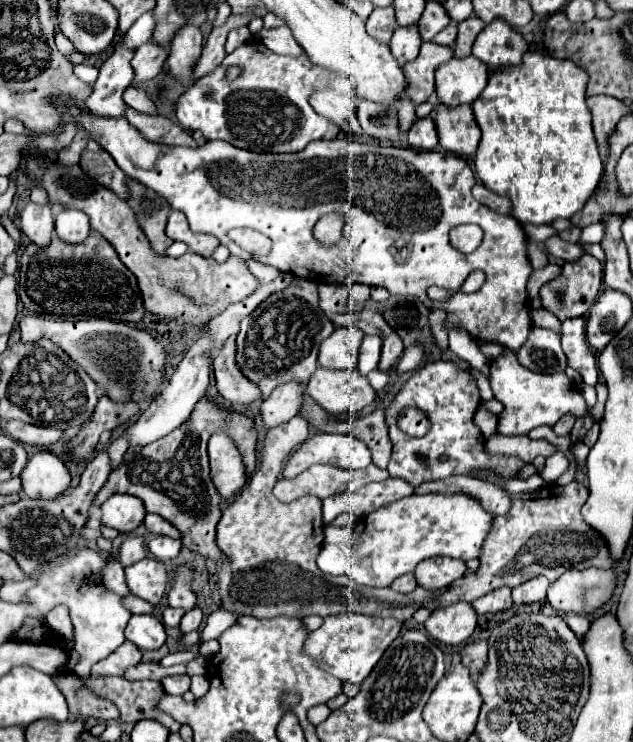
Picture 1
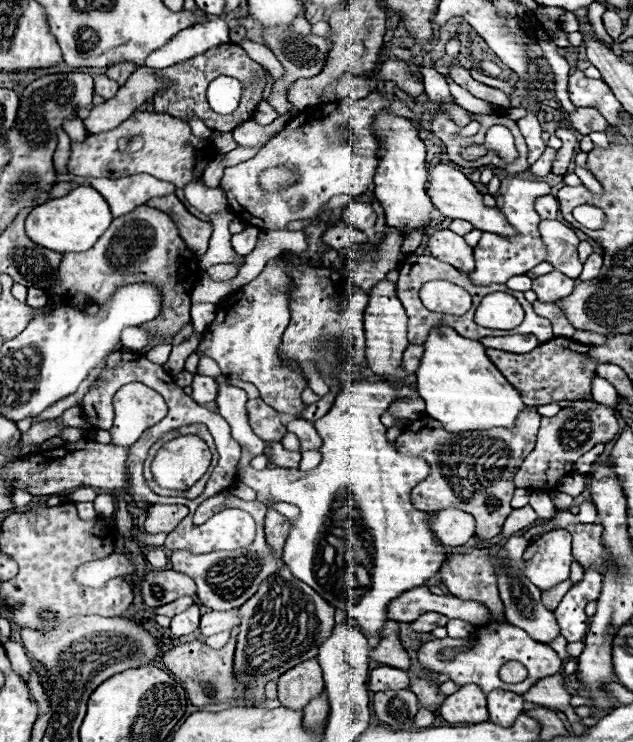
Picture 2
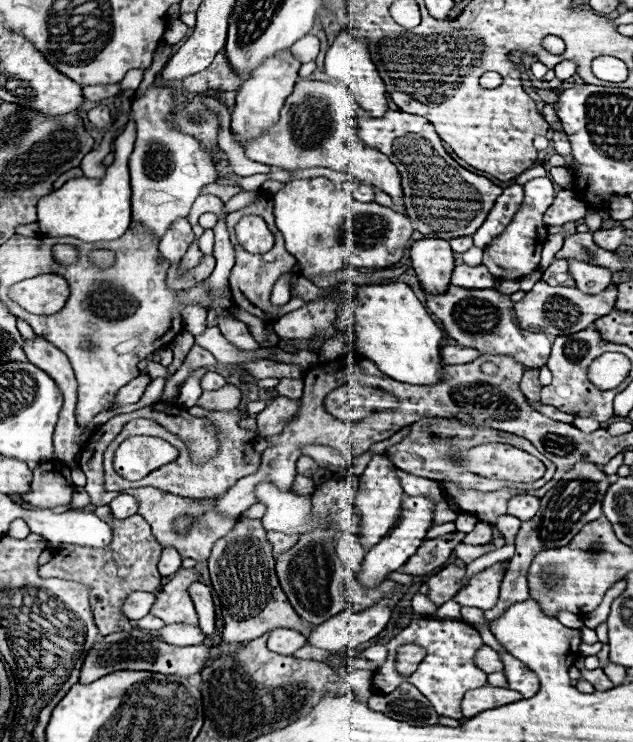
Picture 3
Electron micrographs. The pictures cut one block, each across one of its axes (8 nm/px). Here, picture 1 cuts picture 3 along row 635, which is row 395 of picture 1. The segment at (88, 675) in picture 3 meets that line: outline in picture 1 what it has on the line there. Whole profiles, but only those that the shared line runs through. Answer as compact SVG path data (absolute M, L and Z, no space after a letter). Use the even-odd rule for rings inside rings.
M24 314L22 342L36 342L42 336L62 346L62 350L66 350L76 364L88 370L94 382L108 396L116 400L134 400L136 404L146 406L158 394L168 354L148 332L114 320L92 318L78 322L56 322L40 318L38 314Z

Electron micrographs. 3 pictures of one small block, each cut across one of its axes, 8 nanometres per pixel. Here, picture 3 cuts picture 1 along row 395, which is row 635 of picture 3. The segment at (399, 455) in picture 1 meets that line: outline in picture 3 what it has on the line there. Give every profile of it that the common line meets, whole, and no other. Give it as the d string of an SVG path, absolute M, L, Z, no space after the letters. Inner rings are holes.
M412 620L408 628L404 628L396 638L392 638L386 644L390 656L388 656L386 664L380 666L374 674L376 694L388 694L388 692L396 690L402 682L410 682L432 702L434 710L440 716L460 720L462 718L460 700L462 700L464 692L468 692L468 688L478 688L480 684L486 684L486 672L482 672L474 664L474 656L482 644L484 642L482 642L478 630L474 630L466 622L458 622L458 620ZM404 644L416 644L416 646L426 650L426 656L420 662L418 670L412 672L410 676L402 676L400 672L396 672L396 666L394 666L396 664L396 650L394 648L400 648Z

